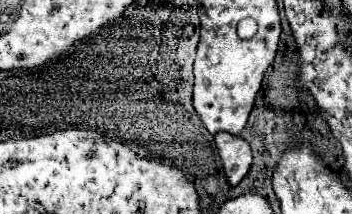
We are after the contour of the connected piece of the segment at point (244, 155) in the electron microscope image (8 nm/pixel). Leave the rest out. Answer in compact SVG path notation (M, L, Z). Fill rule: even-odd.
M217 133L215 143L217 143L217 151L225 169L227 183L235 187L247 175L251 167L251 159L253 159L251 147L241 137L233 137L229 133Z

